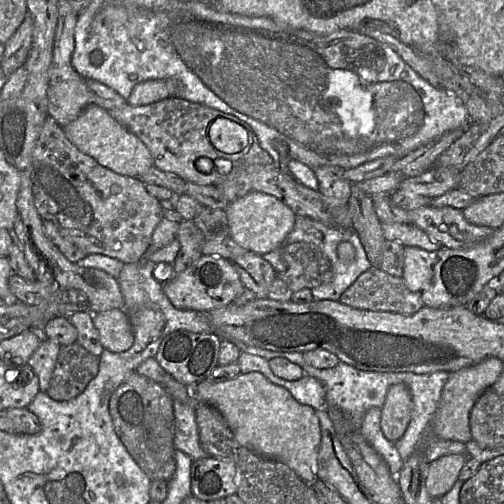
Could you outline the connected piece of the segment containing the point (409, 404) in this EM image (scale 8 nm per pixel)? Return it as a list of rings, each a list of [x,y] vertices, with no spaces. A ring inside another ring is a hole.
[[[403,383],[390,386],[381,409],[380,427],[383,435],[395,443],[405,433],[413,413],[413,401]]]

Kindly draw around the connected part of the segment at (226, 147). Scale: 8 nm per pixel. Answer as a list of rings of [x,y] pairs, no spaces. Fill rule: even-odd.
[[[218,118],[211,125],[208,134],[214,148],[233,154],[242,151],[250,143],[251,131],[251,127],[245,122]]]

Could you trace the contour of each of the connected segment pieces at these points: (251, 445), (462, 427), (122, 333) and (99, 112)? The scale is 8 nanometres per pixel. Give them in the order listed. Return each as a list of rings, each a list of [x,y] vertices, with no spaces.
[[[260,372],[240,373],[233,379],[220,382],[203,380],[198,382],[194,389],[199,402],[212,405],[222,414],[240,445],[262,457],[286,464],[307,484],[316,481],[316,458],[321,442],[321,430],[319,419],[312,407],[299,403],[287,389],[272,383]]]
[[[488,357],[470,367],[450,373],[440,399],[439,406],[430,424],[430,434],[438,439],[459,441],[464,444],[472,439],[469,427],[469,415],[480,395],[498,380],[503,370],[503,361],[497,357]]]
[[[124,308],[96,313],[93,322],[104,349],[120,353],[127,351],[133,345],[134,331]]]
[[[95,104],[87,106],[76,120],[62,129],[67,138],[81,152],[94,158],[101,166],[118,174],[140,178],[154,165],[147,146],[116,121],[107,110]]]

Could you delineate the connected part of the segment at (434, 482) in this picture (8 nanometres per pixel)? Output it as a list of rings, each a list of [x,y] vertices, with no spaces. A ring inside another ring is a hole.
[[[451,454],[427,463],[425,486],[431,498],[441,498],[451,490],[468,456]]]

